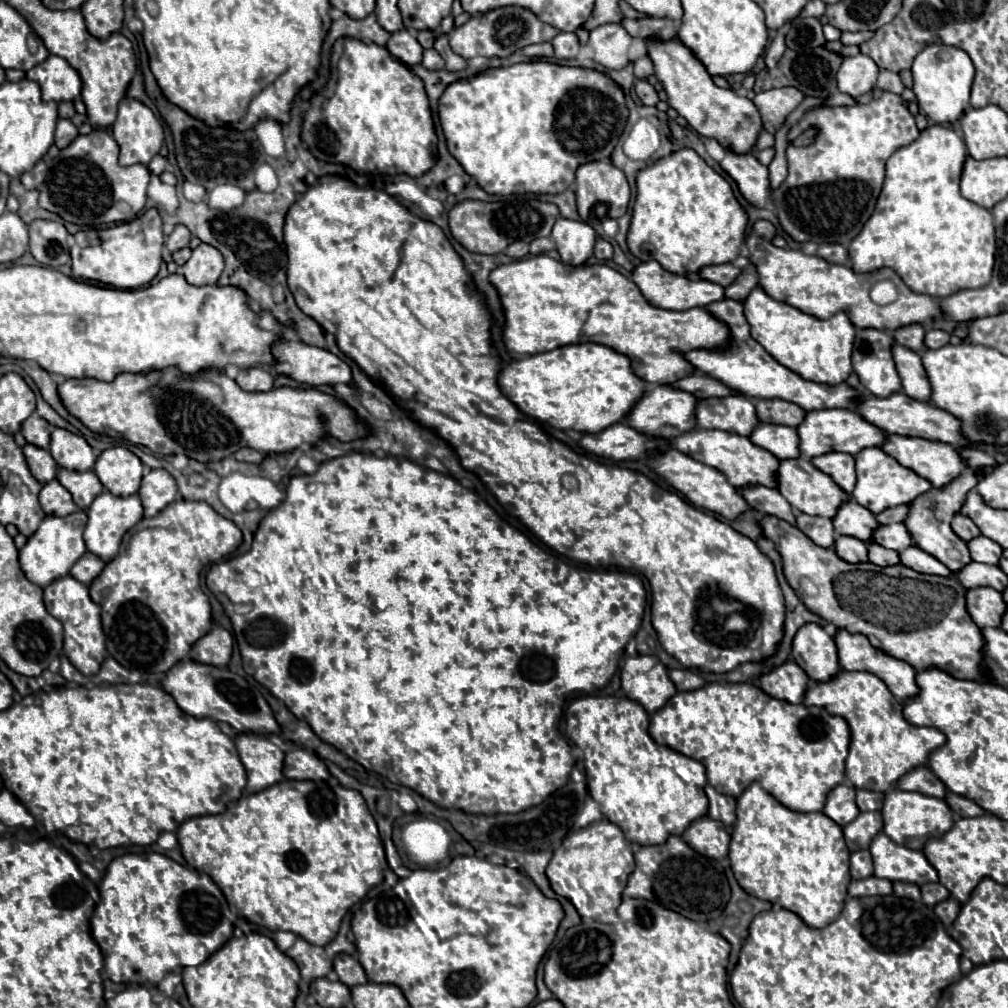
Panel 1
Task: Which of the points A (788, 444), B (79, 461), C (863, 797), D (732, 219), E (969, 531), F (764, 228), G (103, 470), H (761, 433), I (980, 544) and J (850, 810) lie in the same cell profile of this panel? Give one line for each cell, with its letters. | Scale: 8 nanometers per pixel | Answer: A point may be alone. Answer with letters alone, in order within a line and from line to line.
A H
B
C
D
E
F
G
I
J

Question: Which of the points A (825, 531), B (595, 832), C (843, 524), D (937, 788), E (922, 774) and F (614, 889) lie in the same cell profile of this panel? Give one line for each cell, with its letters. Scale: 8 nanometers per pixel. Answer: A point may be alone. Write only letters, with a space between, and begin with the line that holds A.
A
B F
C
D E

